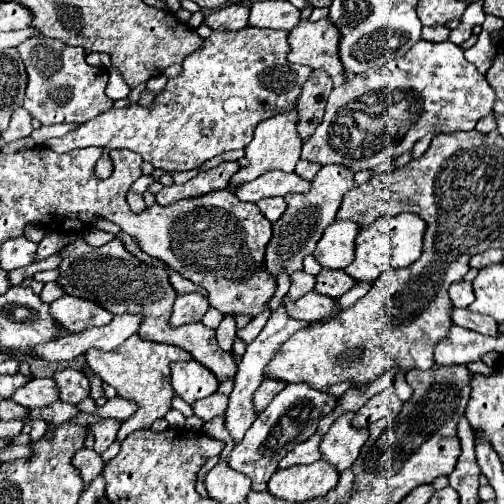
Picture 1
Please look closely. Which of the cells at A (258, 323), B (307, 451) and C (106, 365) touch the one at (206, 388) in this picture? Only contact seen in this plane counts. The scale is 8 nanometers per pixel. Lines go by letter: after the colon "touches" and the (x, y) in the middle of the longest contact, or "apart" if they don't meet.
A: apart
B: apart
C: touches (170, 372)

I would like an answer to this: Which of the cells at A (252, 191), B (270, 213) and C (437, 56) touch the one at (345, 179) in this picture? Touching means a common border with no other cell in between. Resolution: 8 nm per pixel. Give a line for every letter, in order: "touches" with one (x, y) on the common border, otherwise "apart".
A: touches (299, 193)
B: touches (283, 211)
C: touches (340, 165)

